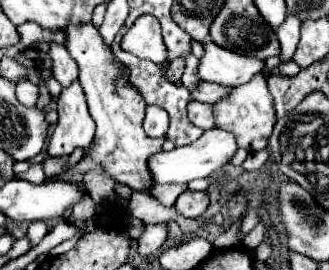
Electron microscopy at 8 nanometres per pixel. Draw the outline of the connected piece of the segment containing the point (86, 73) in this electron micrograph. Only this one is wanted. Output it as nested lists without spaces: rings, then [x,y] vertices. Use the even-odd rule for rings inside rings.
[[[80,22],[78,26],[68,26],[62,30],[66,34],[66,50],[76,60],[80,70],[80,84],[84,88],[90,114],[96,122],[94,146],[80,162],[68,168],[68,172],[86,174],[90,170],[102,168],[118,184],[126,184],[132,190],[148,190],[152,186],[148,172],[148,156],[162,150],[164,138],[152,140],[142,130],[144,120],[144,100],[130,80],[122,74],[122,62],[116,62],[112,48],[100,36],[100,30],[92,22]]]

